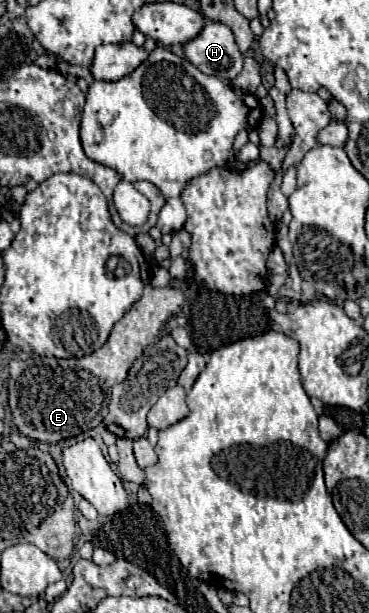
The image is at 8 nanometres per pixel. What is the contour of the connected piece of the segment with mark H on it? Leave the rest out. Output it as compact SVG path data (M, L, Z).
M206 22L204 30L184 44L186 58L204 74L220 80L234 80L242 70L242 52L226 24Z

